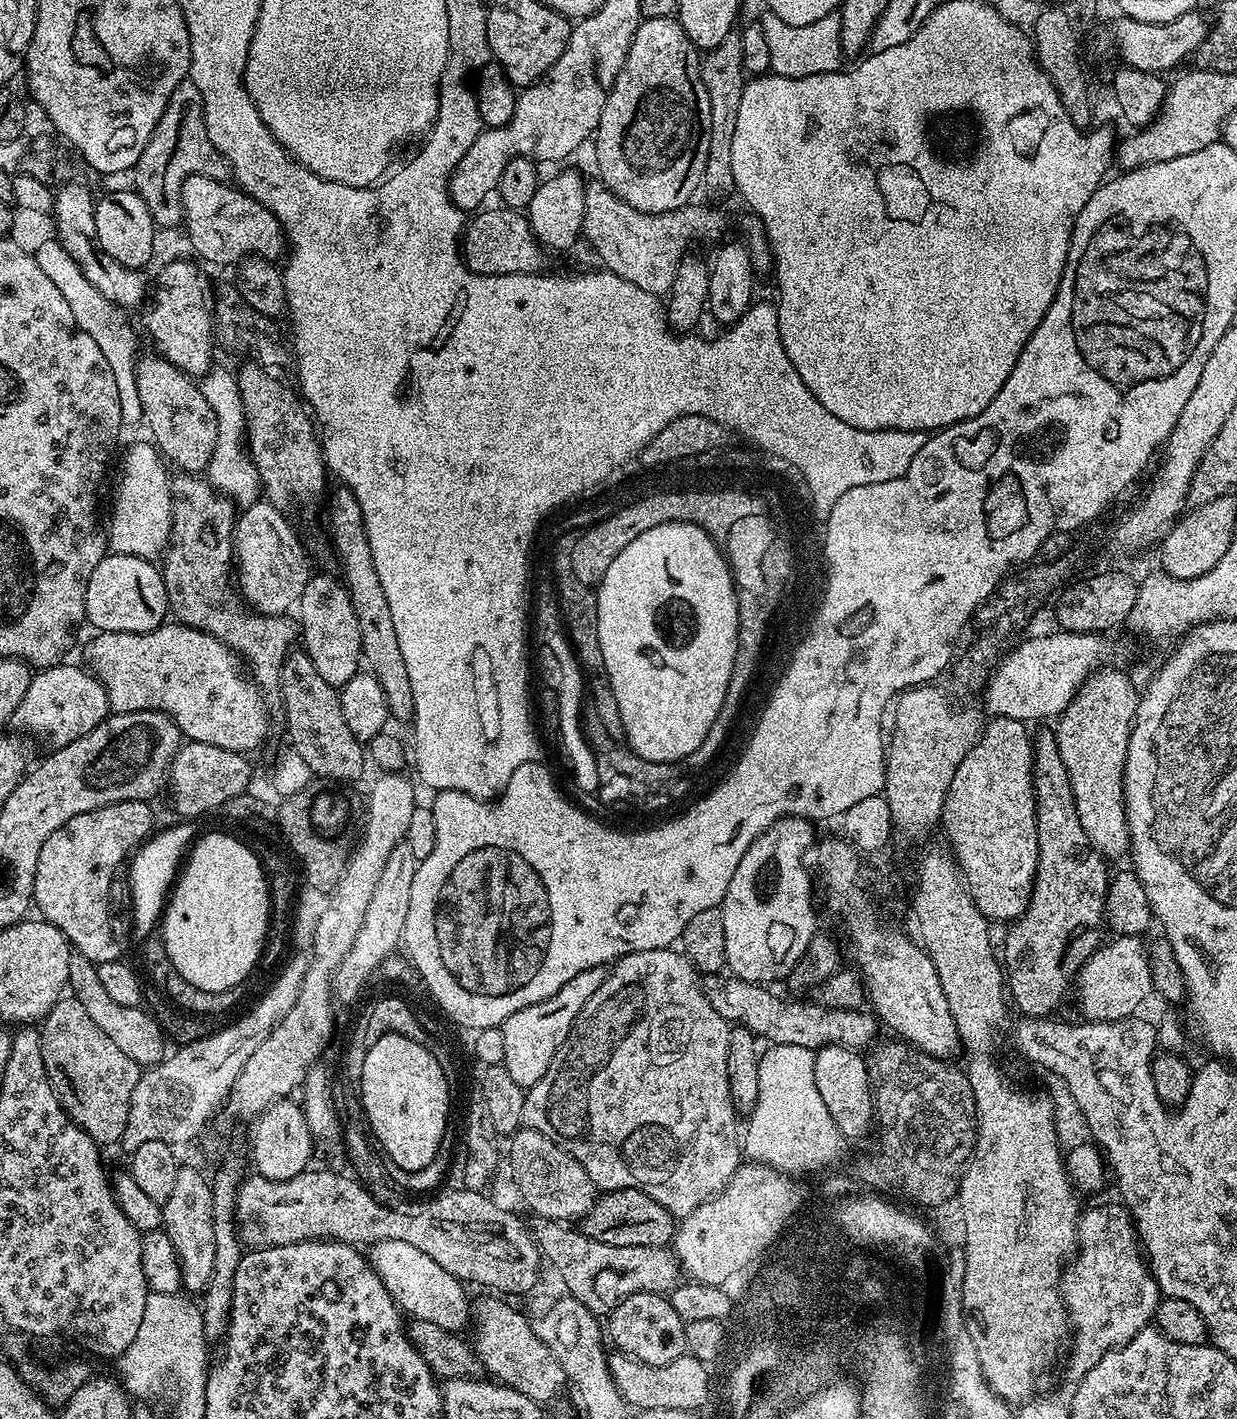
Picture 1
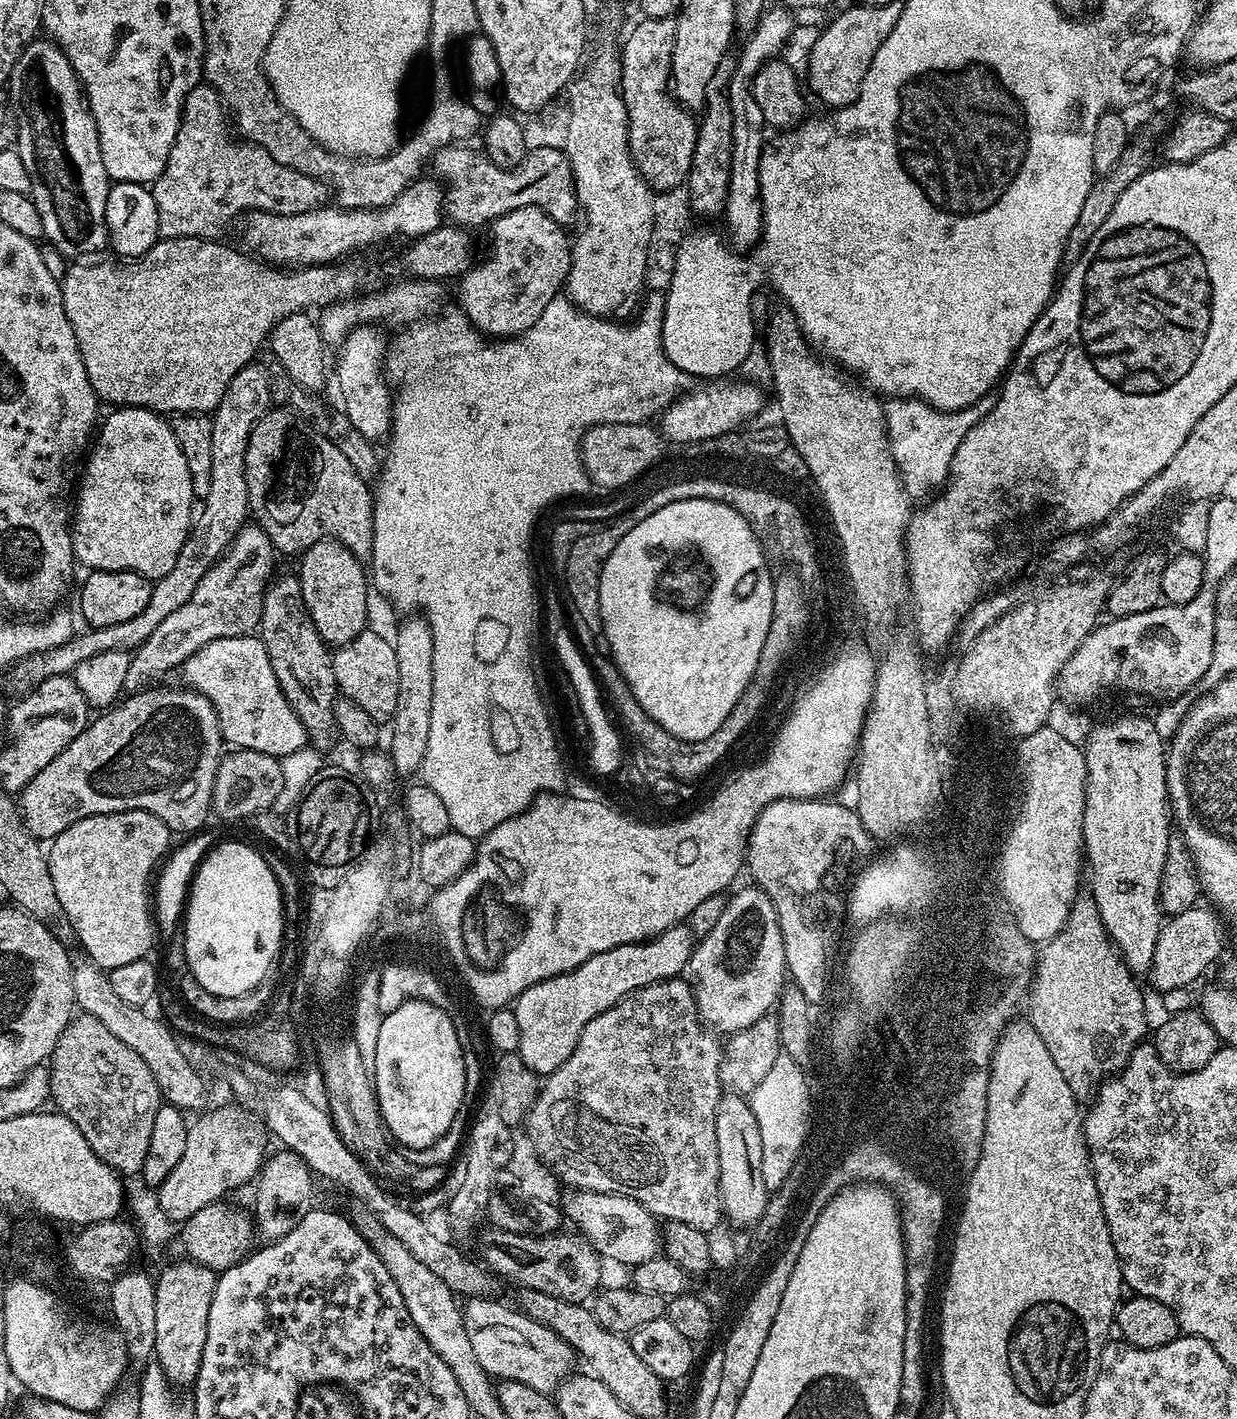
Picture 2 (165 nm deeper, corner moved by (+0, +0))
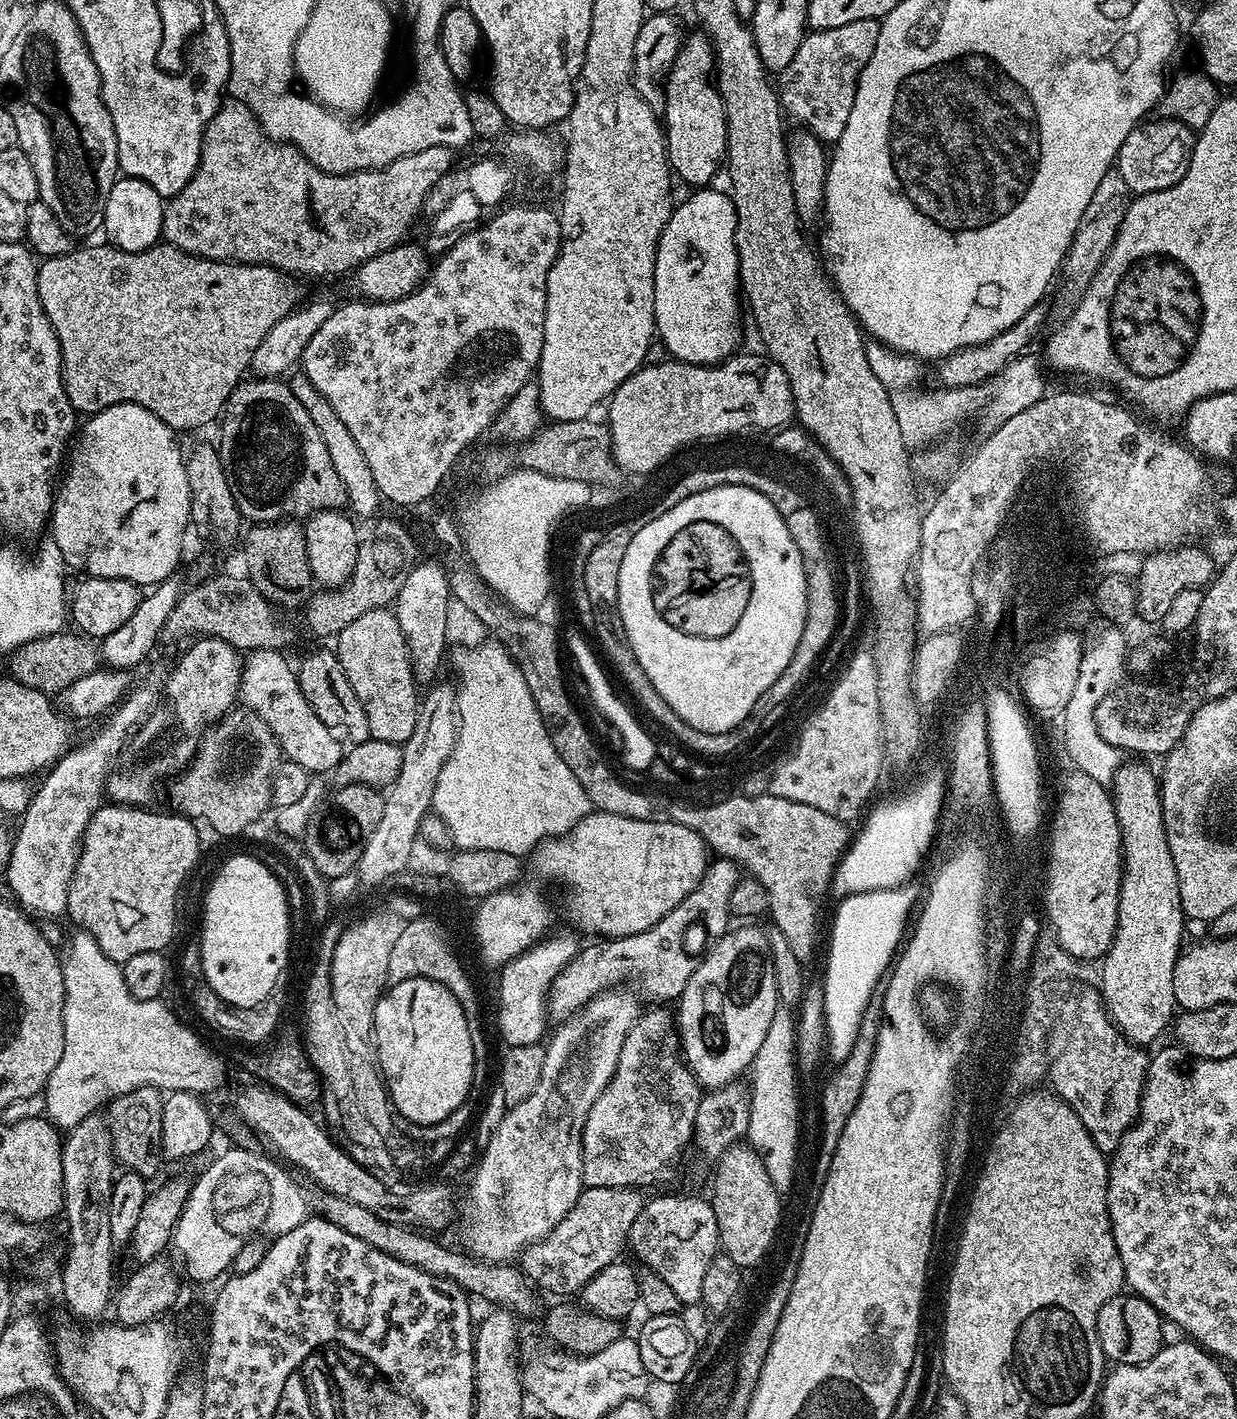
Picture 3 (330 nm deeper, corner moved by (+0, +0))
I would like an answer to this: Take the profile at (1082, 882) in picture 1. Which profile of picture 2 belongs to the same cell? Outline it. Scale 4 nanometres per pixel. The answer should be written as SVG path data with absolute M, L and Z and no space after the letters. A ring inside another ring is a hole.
M1077 895L1076 901L1072 903L1068 920L1062 926L1060 933L1039 949L1035 964L1035 976L1033 978L1034 983L1036 983L1035 1013L1030 1017L1030 1022L1034 1026L1034 1030L1038 1030L1046 1050L1050 1052L1050 1058L1054 1058L1054 1066L1058 1066L1058 1071L1062 1074L1062 1078L1066 1078L1066 1086L1070 1086L1070 1090L1078 1098L1085 1098L1084 1096L1088 1095L1091 1097L1108 1077L1116 1075L1127 1064L1132 1056L1132 1051L1147 1037L1144 1035L1147 1032L1149 1035L1150 1024L1148 1028L1148 1016L1144 1013L1144 996L1140 993L1139 986L1132 980L1135 980L1133 973L1128 971L1127 966L1124 965L1124 959L1121 958L1116 947L1112 945L1112 939L1108 937L1108 931L1102 926L1102 918L1098 914L1098 906L1092 900L1091 895Z

